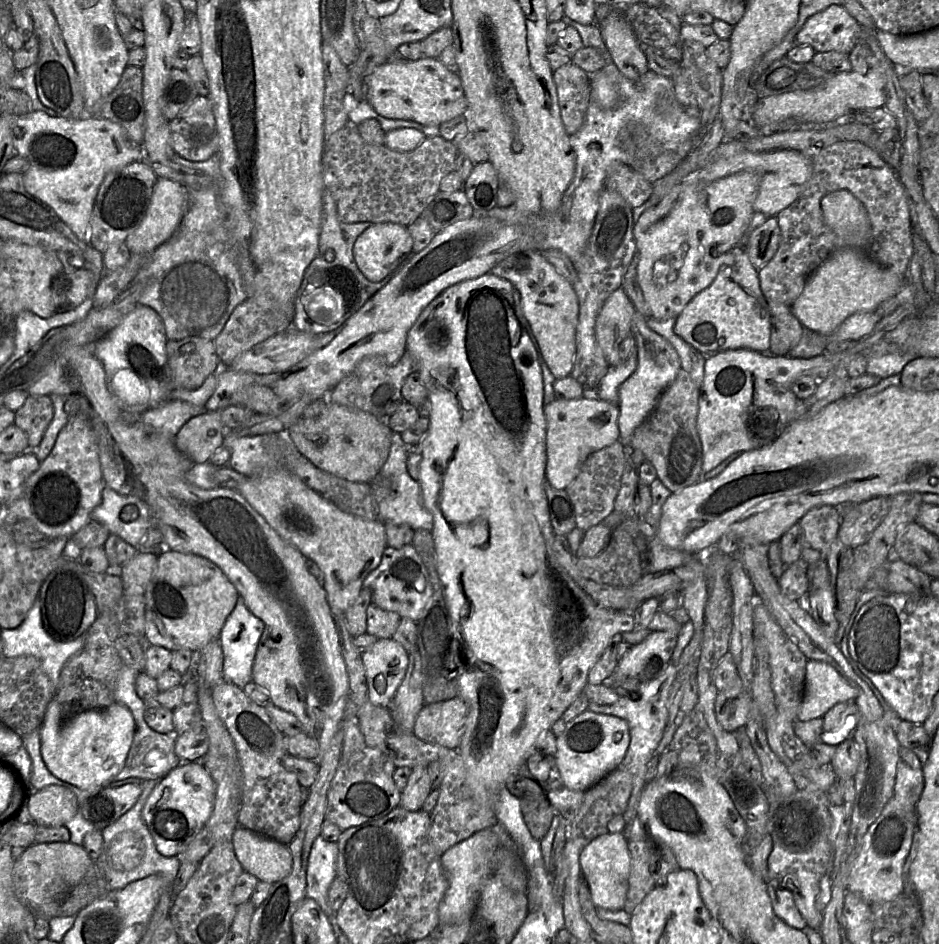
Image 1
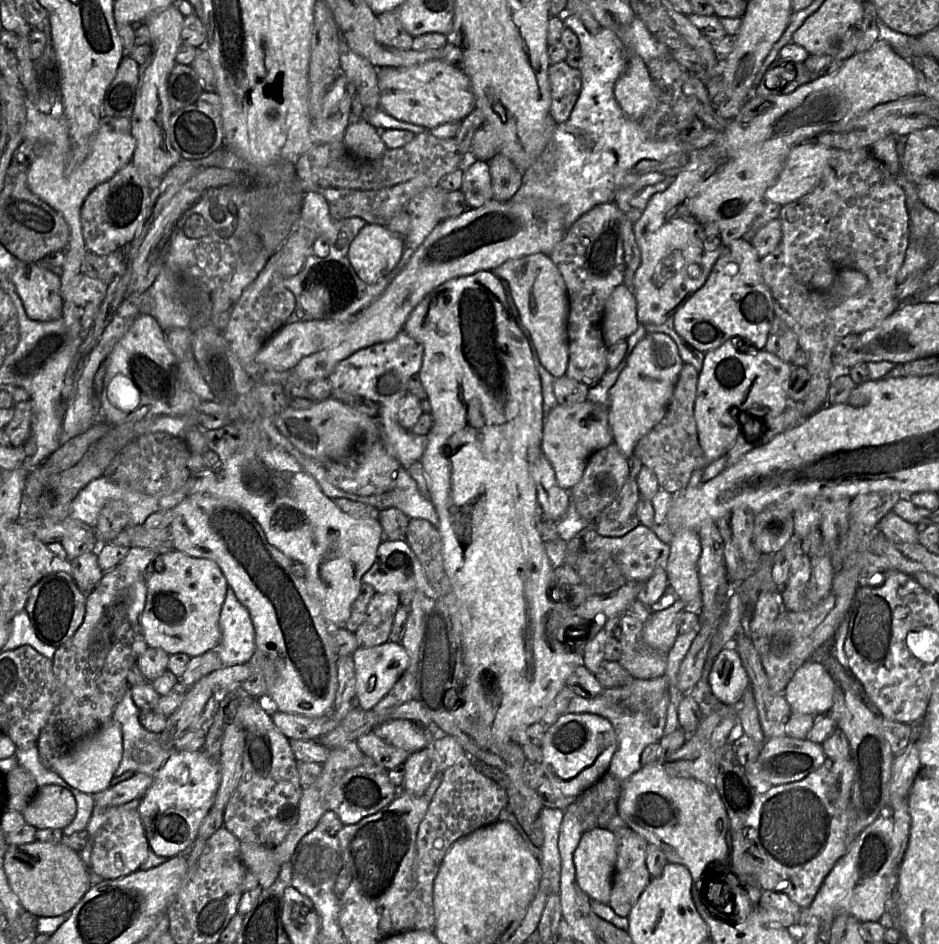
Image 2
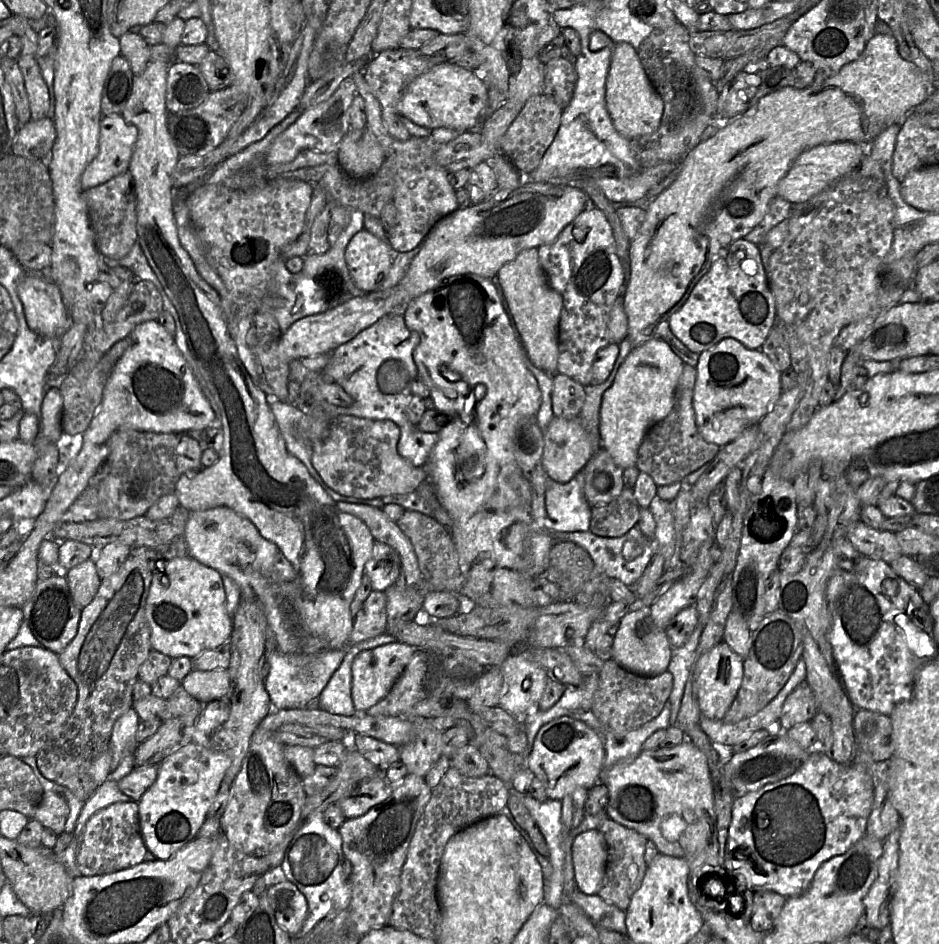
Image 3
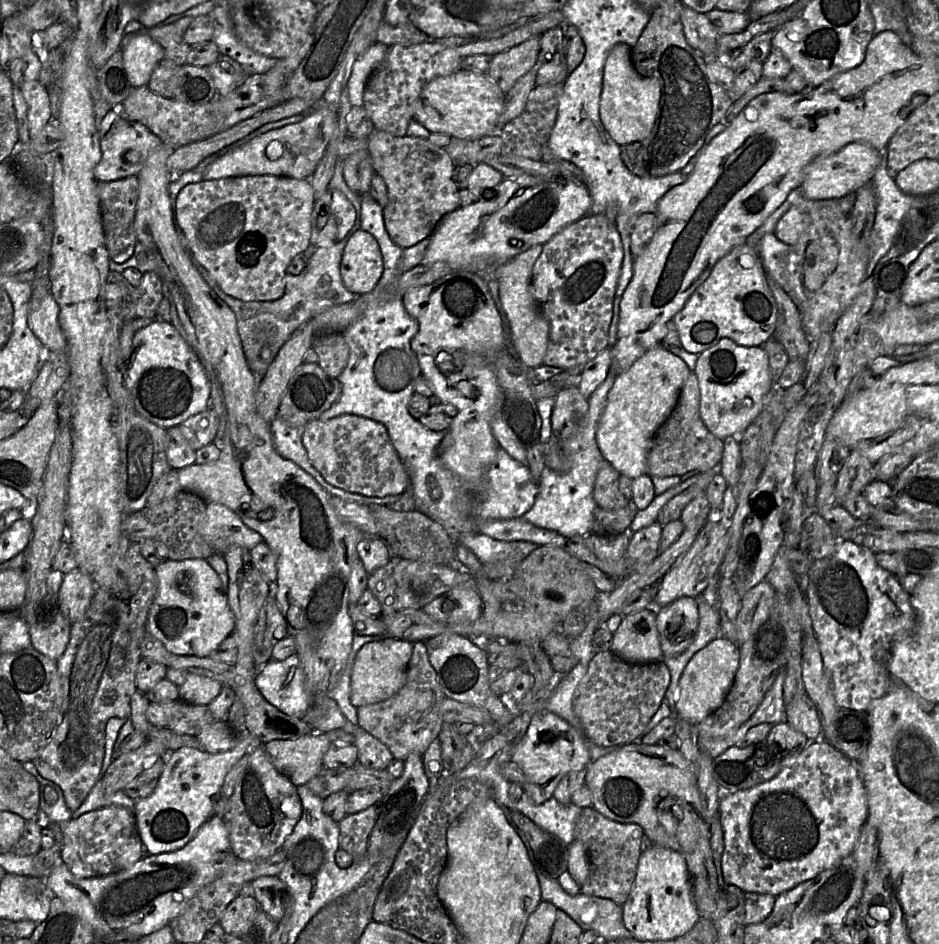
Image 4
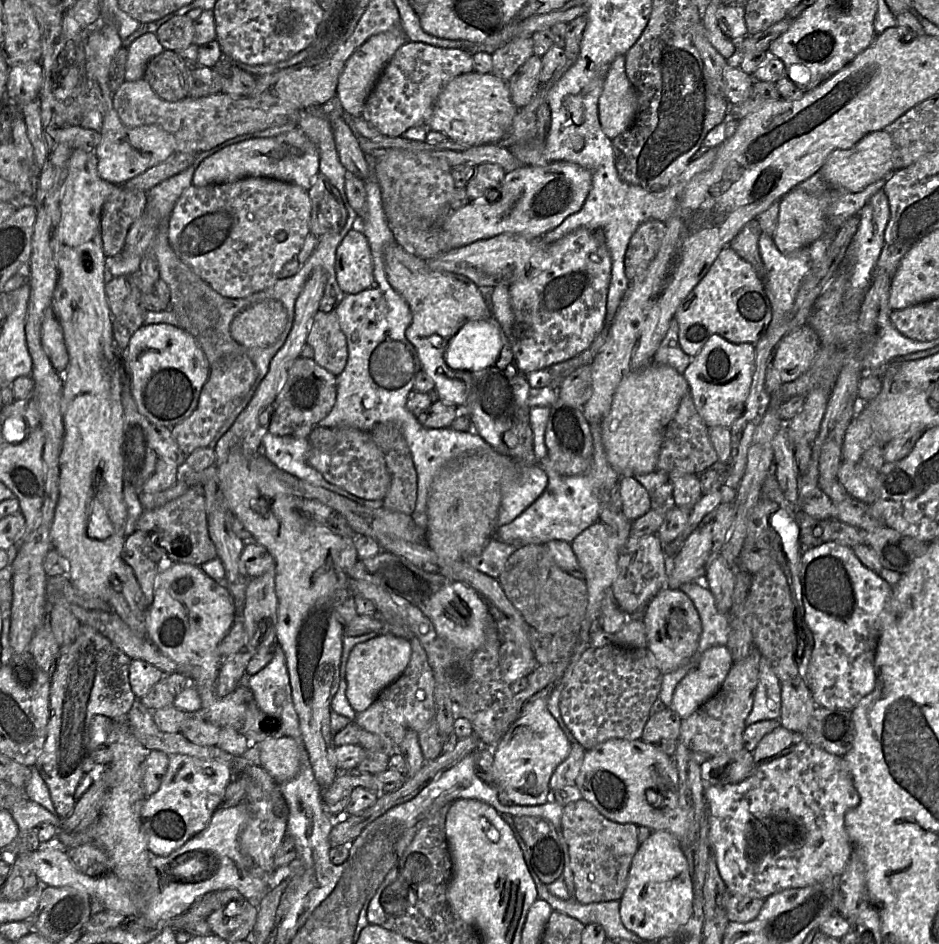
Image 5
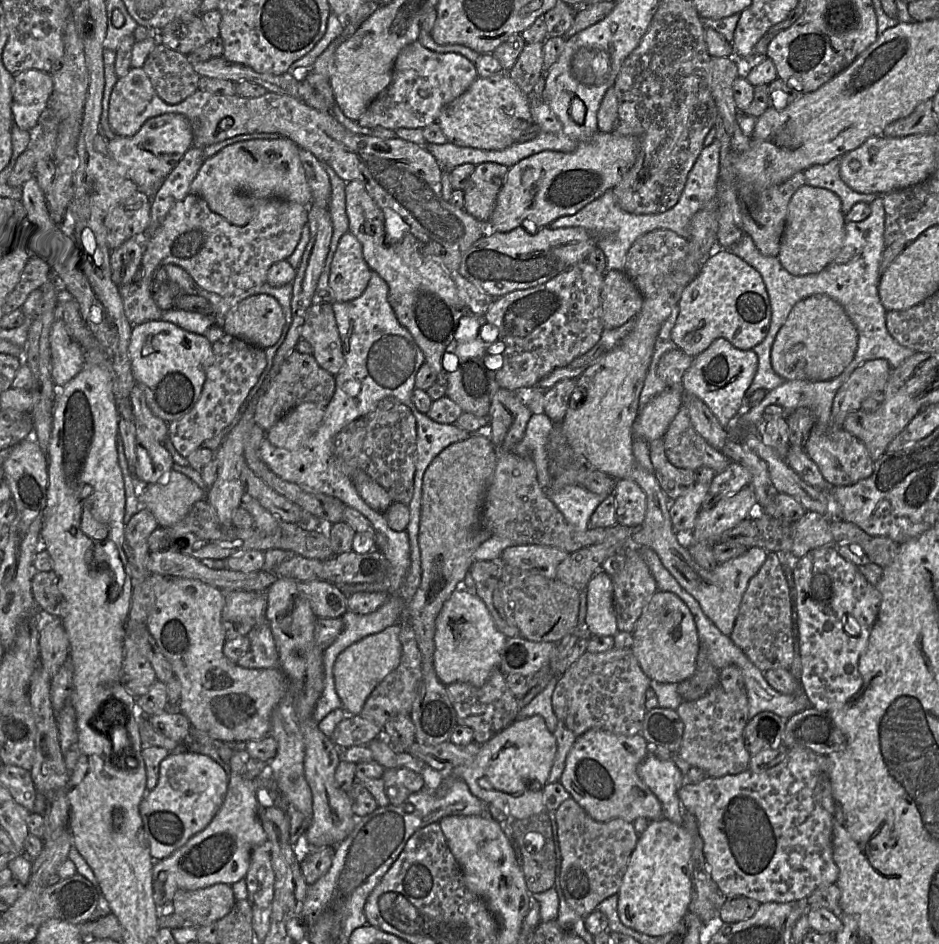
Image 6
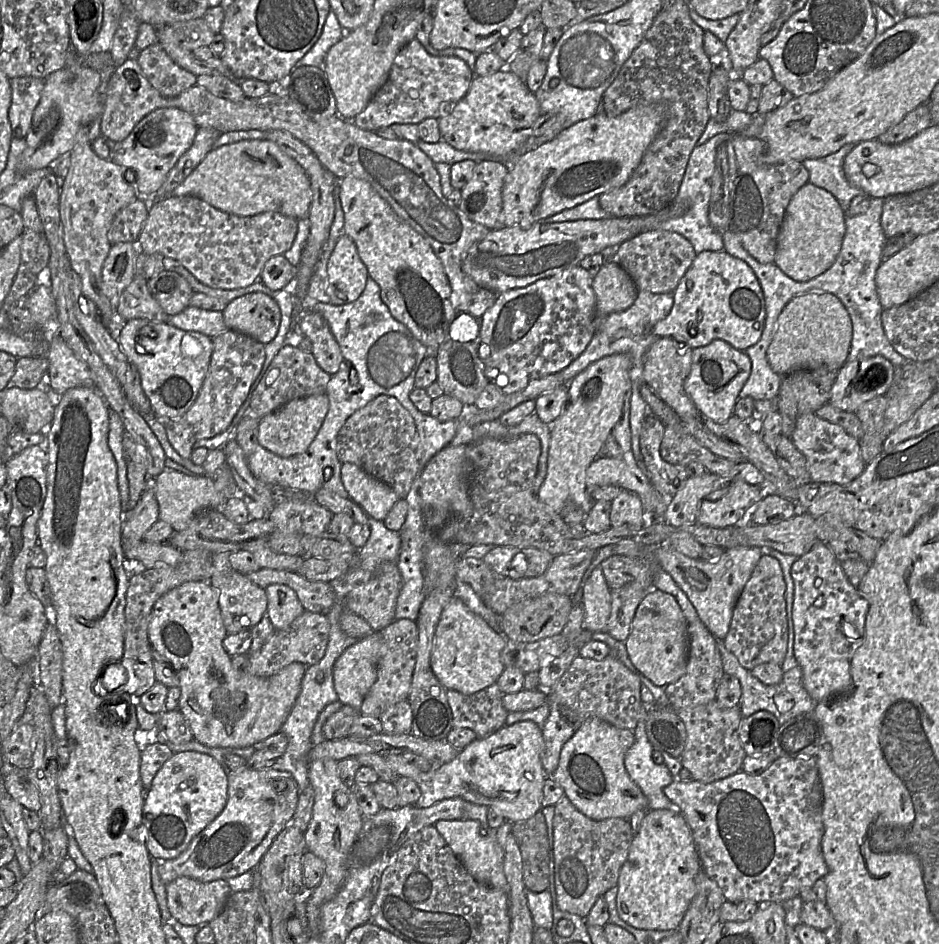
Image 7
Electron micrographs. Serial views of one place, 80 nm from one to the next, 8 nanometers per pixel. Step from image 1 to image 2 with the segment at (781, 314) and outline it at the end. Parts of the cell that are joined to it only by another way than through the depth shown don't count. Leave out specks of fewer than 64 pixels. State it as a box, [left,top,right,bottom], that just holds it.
[764,317,799,363]

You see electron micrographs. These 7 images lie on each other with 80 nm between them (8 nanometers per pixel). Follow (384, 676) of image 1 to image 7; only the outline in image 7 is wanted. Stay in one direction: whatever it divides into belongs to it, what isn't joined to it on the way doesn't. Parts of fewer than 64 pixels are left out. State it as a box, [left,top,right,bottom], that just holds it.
[333,631,385,711]

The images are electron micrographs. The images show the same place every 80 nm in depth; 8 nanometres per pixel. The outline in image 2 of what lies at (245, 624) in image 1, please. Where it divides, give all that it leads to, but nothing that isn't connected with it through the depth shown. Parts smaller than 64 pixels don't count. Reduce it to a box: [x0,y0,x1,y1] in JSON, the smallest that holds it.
[216,586,255,666]

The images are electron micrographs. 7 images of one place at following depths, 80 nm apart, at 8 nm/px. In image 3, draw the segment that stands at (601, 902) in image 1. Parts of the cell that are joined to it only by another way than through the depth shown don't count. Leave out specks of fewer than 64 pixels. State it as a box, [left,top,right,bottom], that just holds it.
[572,829,607,895]

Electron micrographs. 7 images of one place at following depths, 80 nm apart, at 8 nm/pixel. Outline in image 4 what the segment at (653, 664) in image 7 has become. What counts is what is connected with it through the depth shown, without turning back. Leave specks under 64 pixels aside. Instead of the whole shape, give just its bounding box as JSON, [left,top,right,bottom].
[655,597,699,658]

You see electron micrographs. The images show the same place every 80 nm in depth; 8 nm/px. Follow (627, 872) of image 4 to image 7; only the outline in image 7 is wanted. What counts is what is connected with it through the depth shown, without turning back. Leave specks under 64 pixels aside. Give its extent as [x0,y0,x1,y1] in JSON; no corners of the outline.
[553,797,635,919]

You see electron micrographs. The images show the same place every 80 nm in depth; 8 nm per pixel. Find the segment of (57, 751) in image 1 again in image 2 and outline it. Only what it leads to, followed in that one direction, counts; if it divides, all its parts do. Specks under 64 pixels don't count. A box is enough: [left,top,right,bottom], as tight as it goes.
[51,718,122,794]

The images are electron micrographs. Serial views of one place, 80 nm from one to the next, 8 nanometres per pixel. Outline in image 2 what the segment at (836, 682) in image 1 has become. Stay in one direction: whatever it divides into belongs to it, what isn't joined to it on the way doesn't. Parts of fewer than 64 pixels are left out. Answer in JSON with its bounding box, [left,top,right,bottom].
[784,660,836,715]

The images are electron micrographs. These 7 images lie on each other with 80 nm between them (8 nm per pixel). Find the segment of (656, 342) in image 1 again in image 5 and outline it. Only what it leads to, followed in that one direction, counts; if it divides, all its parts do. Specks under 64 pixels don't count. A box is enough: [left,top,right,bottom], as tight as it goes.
[601,364,689,476]

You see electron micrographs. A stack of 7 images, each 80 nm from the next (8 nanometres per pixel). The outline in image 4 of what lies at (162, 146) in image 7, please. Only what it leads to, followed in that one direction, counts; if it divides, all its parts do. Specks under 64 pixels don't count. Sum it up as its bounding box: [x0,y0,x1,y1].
[94,107,162,182]

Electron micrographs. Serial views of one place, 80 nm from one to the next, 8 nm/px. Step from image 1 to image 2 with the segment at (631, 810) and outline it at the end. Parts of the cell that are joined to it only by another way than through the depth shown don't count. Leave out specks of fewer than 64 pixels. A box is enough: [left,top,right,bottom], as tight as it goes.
[566,687,669,781]

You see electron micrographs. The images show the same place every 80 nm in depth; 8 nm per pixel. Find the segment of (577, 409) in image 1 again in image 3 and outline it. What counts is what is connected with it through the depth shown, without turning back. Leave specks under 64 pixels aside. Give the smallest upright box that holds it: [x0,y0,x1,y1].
[543,416,597,483]

